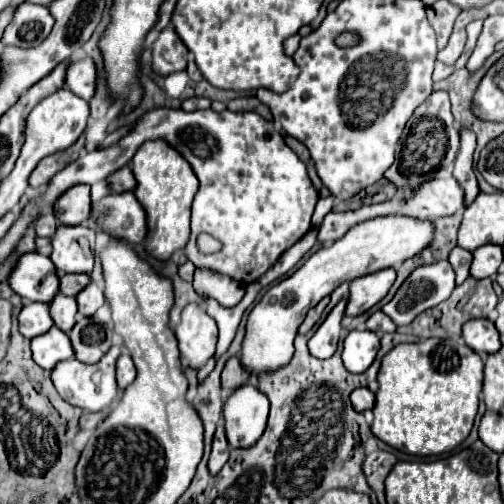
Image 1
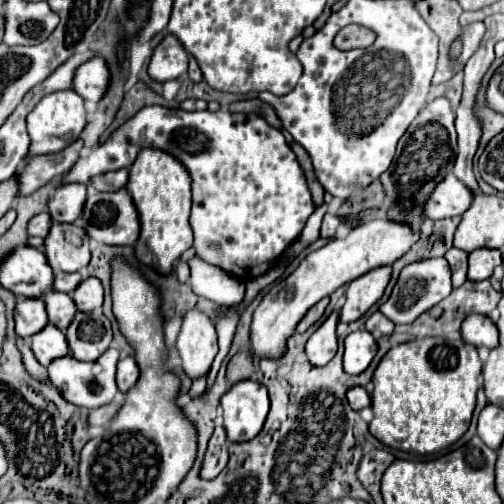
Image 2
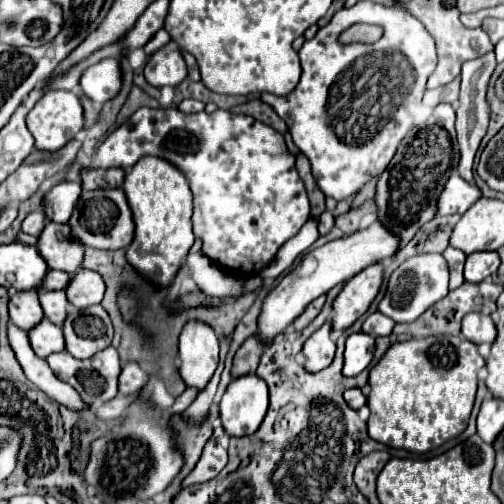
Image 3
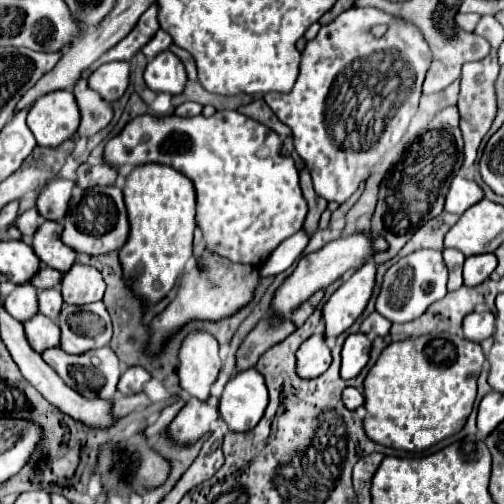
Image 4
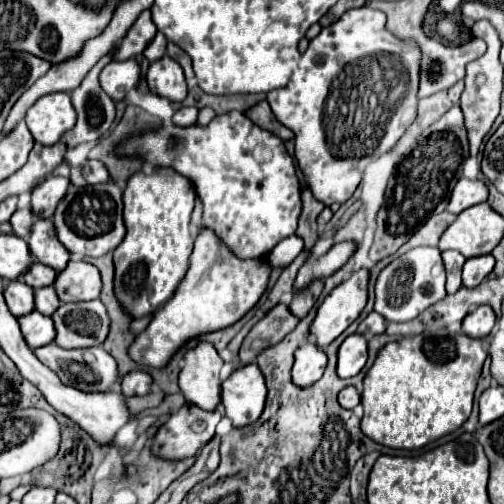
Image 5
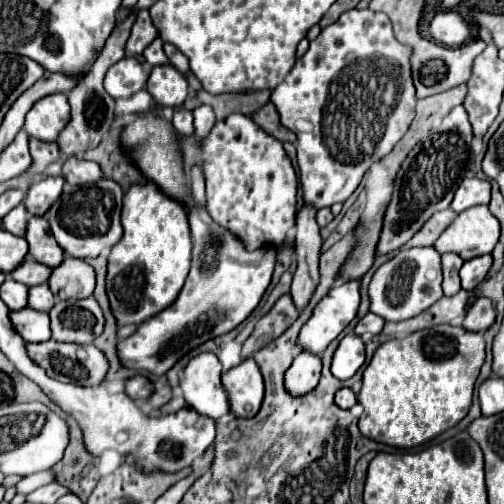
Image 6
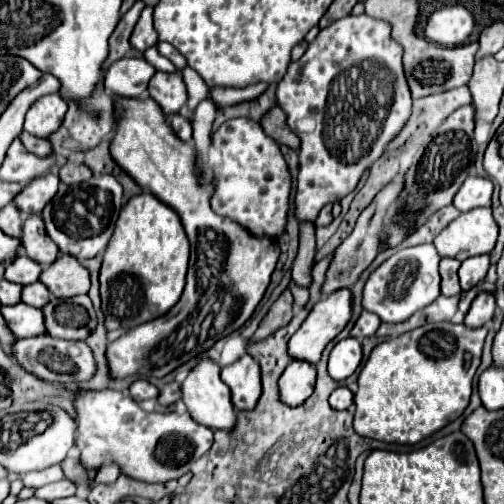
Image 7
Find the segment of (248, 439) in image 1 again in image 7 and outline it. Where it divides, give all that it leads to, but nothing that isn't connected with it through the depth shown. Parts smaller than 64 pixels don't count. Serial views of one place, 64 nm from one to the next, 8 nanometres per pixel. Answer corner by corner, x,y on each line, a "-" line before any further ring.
244,354
234,364
224,366
222,380
230,388
232,404
238,410
256,406
256,400
260,398
260,366
250,354

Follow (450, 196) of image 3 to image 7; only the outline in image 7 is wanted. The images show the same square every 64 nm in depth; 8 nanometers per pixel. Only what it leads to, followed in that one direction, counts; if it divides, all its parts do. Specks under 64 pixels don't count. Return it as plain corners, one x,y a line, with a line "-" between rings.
468,176
454,198
454,206
460,212
468,212
478,206
492,204
492,182
480,176

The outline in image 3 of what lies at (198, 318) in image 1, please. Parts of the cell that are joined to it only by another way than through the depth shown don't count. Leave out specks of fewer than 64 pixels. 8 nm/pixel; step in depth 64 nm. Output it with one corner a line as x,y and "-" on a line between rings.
188,322
180,334
180,376
186,386
202,392
218,368
218,336
204,322

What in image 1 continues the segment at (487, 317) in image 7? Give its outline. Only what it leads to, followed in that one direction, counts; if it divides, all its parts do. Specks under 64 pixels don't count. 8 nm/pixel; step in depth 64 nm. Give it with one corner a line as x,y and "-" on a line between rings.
474,318
468,320
462,328
462,338
464,342
474,350
474,352
496,352
500,348
500,336
496,326
486,320
486,318

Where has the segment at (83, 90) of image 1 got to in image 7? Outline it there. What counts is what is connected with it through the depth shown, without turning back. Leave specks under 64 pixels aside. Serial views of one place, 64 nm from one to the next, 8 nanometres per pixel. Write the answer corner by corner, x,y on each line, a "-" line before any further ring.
120,58
110,64
104,84
112,96
138,98
154,74
156,68
144,58

